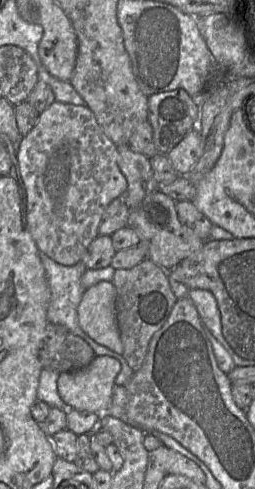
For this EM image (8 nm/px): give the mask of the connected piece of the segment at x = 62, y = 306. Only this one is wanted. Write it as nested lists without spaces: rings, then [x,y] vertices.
[[[41,251],[39,255],[43,263],[43,266],[45,268],[46,278],[47,278],[47,282],[50,288],[50,295],[51,295],[50,303],[47,309],[48,322],[65,326],[73,334],[84,339],[93,349],[95,355],[110,356],[118,360],[121,364],[121,369],[115,378],[115,385],[125,386],[126,383],[129,381],[129,379],[133,376],[135,372],[127,364],[127,362],[125,361],[124,357],[121,354],[117,354],[113,352],[112,350],[106,348],[105,346],[102,346],[96,343],[94,340],[92,340],[80,327],[80,324],[78,321],[78,314],[77,314],[78,306],[81,302],[83,293],[86,290],[82,286],[81,278],[83,274],[85,273],[85,271],[87,270],[87,267],[85,266],[83,262],[79,262],[73,266],[66,266],[66,265],[59,264]]]

